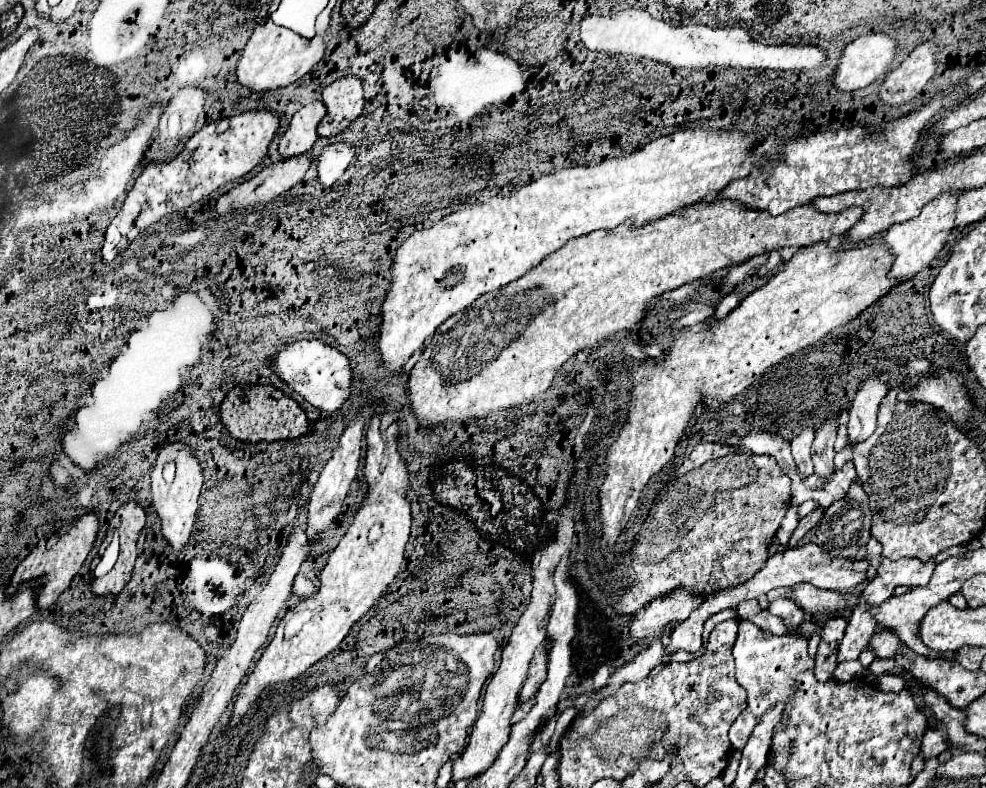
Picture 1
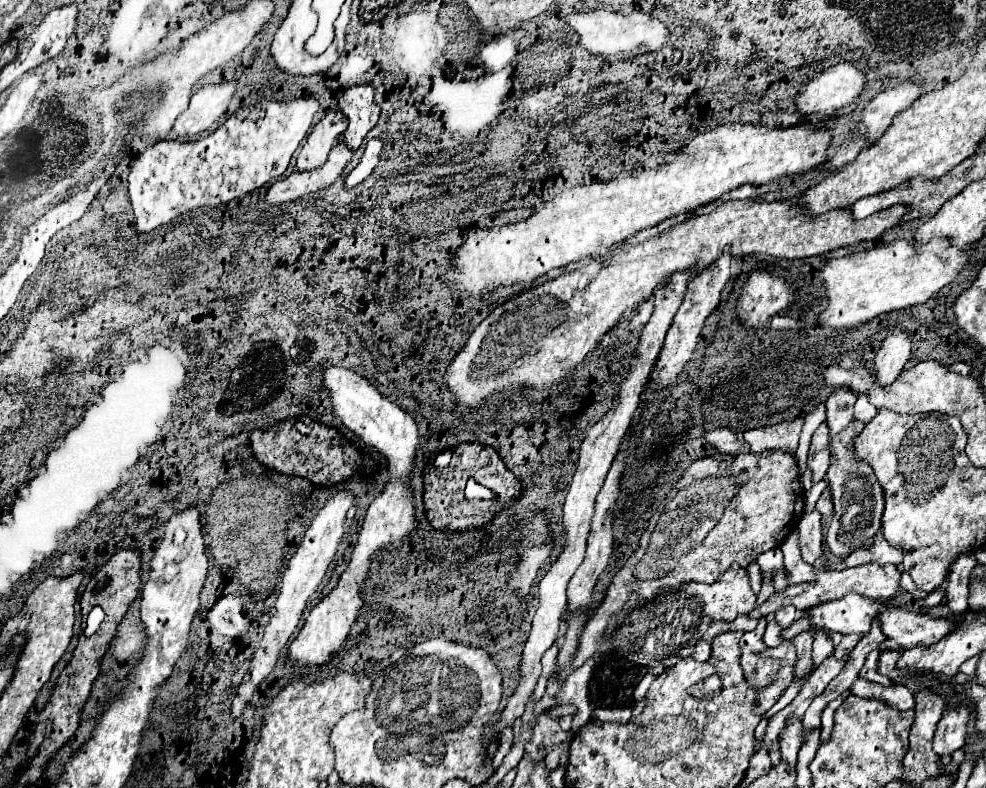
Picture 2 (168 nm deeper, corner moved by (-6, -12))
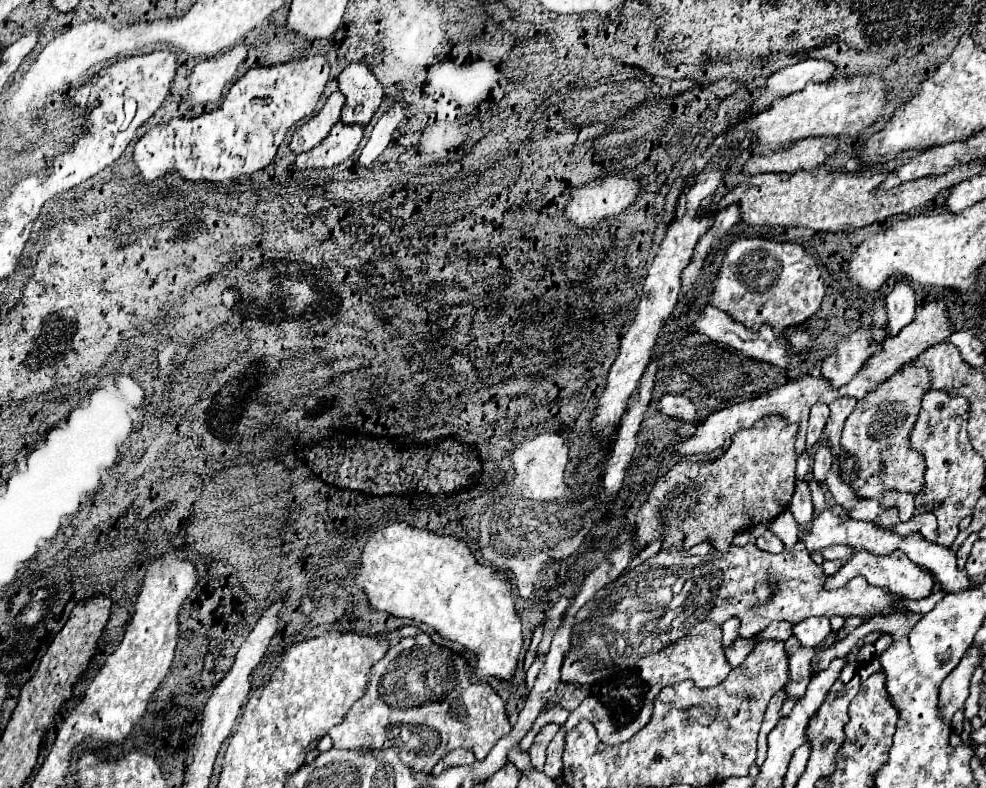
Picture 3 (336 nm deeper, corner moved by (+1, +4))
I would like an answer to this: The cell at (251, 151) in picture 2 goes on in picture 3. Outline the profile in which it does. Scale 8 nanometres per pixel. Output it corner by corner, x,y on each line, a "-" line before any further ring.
324,56
250,68
230,88
220,108
192,120
178,118
146,132
134,146
134,164
146,182
162,178
168,170
176,170
192,182
226,182
264,170
274,160
286,130
316,110
328,80
330,62

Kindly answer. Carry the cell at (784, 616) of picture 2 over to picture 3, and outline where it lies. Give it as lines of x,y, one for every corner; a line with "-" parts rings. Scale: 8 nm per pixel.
766,530
760,538
756,538
756,546
762,548
762,550
768,550
768,552
774,552
774,554
784,550
782,540
774,532
770,532
770,530

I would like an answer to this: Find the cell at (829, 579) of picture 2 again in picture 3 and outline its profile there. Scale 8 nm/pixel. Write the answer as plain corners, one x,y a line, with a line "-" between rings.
856,552
834,576
826,578
824,586
826,588
840,588
840,586
846,586
854,576
864,576
870,584
886,588
888,592
898,594
898,596
908,598
908,600
928,598
934,590
934,584
936,584
932,572
926,572
924,568
916,566
912,560
906,560
904,552
892,552
892,554
886,554
886,556
874,556
870,552

